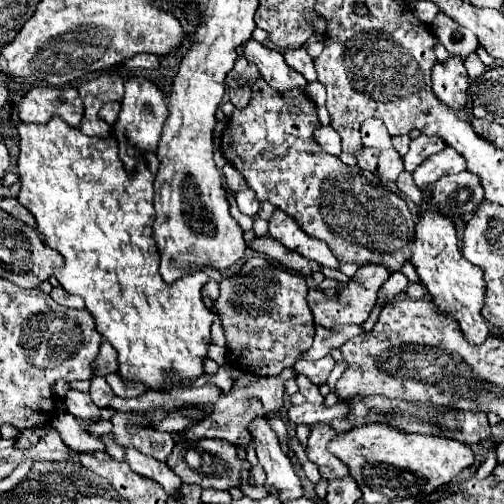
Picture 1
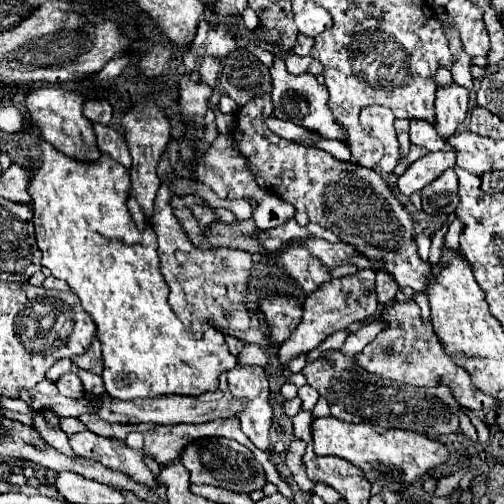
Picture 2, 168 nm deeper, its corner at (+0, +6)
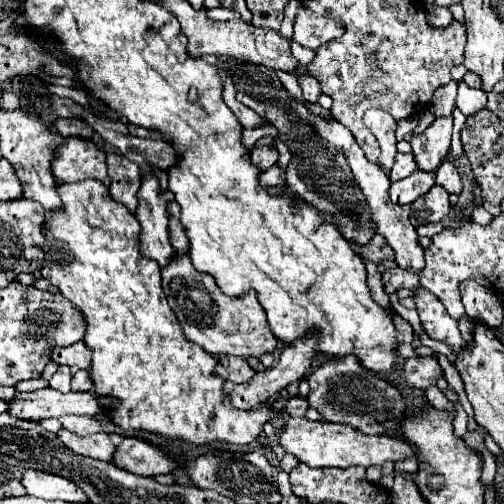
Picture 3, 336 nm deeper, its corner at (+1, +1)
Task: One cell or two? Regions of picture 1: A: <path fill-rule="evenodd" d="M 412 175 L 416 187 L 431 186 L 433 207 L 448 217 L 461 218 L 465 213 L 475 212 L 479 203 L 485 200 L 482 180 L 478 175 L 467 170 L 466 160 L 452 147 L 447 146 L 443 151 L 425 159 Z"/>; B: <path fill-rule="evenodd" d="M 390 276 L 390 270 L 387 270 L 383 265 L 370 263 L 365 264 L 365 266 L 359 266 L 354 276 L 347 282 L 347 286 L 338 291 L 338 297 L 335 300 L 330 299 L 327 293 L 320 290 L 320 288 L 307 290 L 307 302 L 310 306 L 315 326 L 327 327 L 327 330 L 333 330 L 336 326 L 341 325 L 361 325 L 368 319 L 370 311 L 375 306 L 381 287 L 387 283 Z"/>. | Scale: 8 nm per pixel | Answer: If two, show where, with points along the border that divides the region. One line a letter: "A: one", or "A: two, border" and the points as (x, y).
A: two, border (466, 170), (445, 174), (430, 185)
B: one

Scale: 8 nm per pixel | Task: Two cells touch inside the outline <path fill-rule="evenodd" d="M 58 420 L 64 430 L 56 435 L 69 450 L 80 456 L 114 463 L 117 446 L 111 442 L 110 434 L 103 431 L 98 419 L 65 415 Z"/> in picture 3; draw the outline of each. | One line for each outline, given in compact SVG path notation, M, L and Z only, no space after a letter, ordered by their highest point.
M65 415L58 420L63 425L63 429L78 434L78 436L89 436L104 432L103 425L98 419Z
M64 429L56 435L75 454L101 462L114 463L116 459L117 446L111 442L110 434L100 432L89 436L78 436Z

